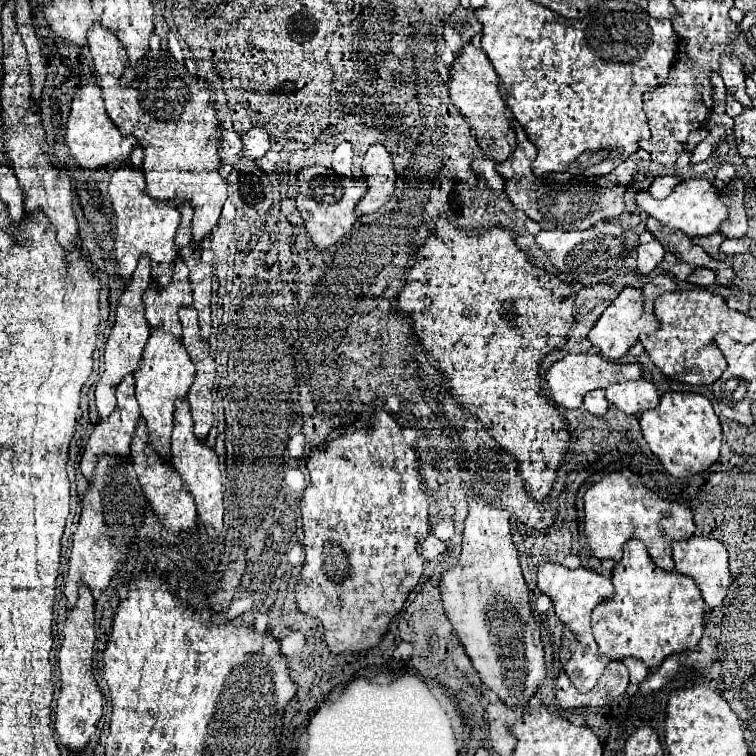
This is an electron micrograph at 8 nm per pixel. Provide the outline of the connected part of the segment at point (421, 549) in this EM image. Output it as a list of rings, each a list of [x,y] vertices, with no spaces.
[[[426,536],[418,542],[418,554],[424,556],[424,560],[434,560],[436,556],[440,556],[442,552],[446,552],[444,542],[440,542],[436,536]]]

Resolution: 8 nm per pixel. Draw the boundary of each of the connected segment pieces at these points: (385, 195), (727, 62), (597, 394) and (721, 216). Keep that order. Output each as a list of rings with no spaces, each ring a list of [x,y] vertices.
[[[374,144],[368,148],[364,162],[362,162],[362,170],[364,170],[364,178],[368,184],[368,192],[364,200],[360,200],[360,204],[356,206],[358,216],[372,214],[382,204],[386,204],[396,184],[396,170],[394,170],[392,158],[382,144]]]
[[[724,56],[722,66],[720,66],[720,76],[724,78],[724,84],[726,84],[726,92],[728,94],[732,94],[744,106],[752,106],[752,100],[750,100],[750,96],[744,90],[744,74],[740,72],[740,66],[738,64],[740,62],[736,58]]]
[[[592,390],[584,396],[584,406],[594,416],[604,416],[608,410],[608,402],[604,398],[604,390]]]
[[[690,178],[690,180],[680,182],[674,188],[674,192],[670,196],[662,198],[662,200],[654,200],[648,190],[642,190],[636,196],[636,204],[644,212],[652,214],[656,220],[666,224],[668,228],[678,228],[678,230],[682,230],[690,238],[710,236],[710,234],[718,232],[720,230],[720,222],[726,220],[726,214],[728,214],[726,206],[722,204],[722,200],[718,196],[718,190],[708,180],[704,180],[704,178]]]

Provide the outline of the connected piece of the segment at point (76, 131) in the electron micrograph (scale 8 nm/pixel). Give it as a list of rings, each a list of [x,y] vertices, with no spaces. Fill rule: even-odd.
[[[86,84],[76,90],[76,96],[72,100],[72,110],[68,116],[66,144],[70,148],[72,158],[78,162],[78,166],[82,166],[86,170],[96,170],[96,168],[106,166],[114,160],[128,160],[130,152],[136,148],[138,142],[134,136],[124,136],[118,130],[118,126],[108,118],[100,86]]]

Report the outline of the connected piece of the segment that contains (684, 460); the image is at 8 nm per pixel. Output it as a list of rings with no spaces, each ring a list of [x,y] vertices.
[[[668,392],[660,404],[640,416],[640,428],[650,450],[660,458],[666,472],[686,478],[710,468],[720,456],[720,420],[710,400],[694,392]]]

